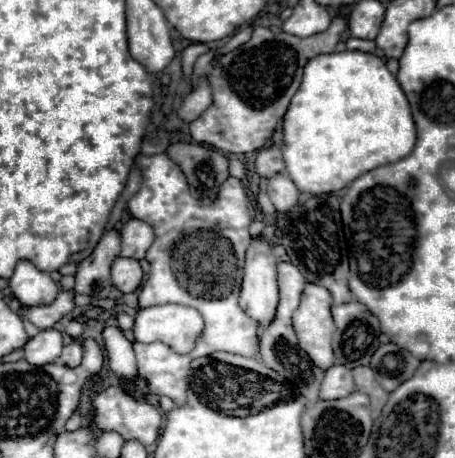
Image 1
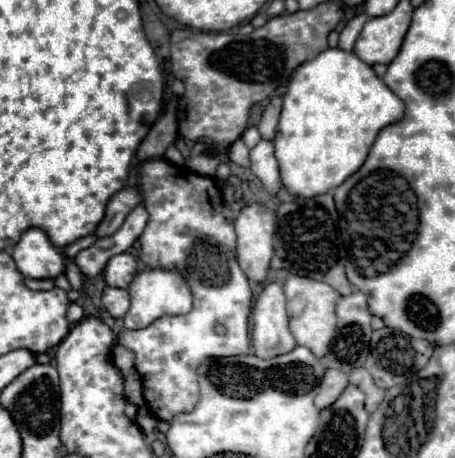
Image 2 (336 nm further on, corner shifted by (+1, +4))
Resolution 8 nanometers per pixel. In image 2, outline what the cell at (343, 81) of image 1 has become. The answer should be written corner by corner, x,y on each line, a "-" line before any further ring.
328,48
298,66
284,96
274,150
282,184
292,196
326,194
366,160
376,134
404,116
404,102
356,54

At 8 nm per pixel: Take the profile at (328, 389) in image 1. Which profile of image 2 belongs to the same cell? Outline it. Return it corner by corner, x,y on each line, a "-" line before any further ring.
326,370
326,376
320,384
320,392
316,396
316,408
324,410
332,406
332,402
336,402
336,398
344,392
346,386
348,386
348,374
340,370

